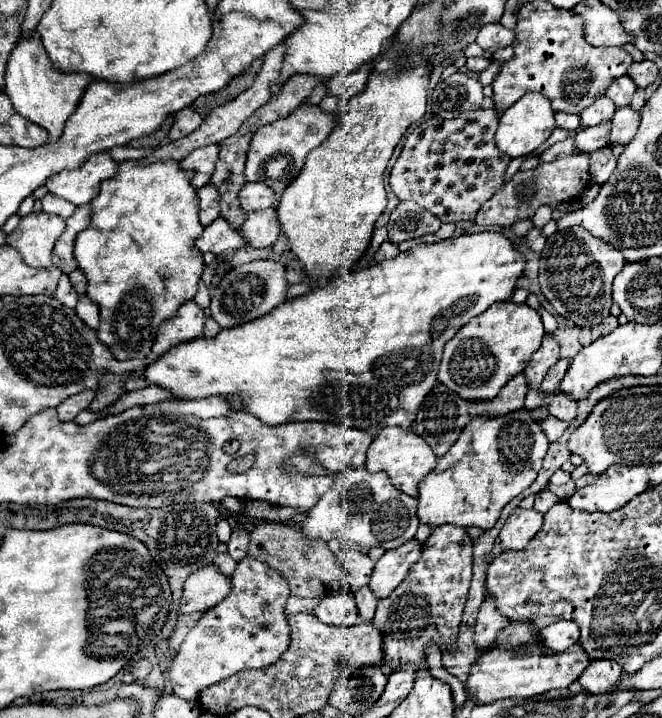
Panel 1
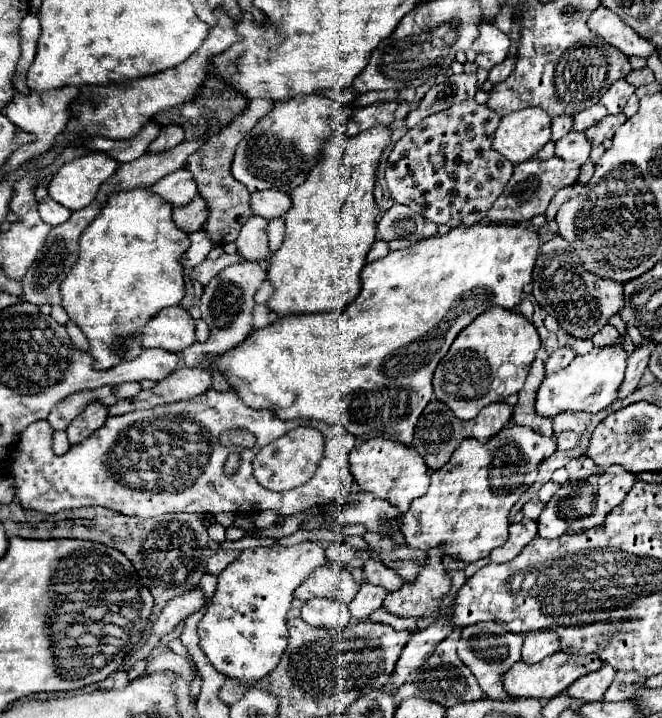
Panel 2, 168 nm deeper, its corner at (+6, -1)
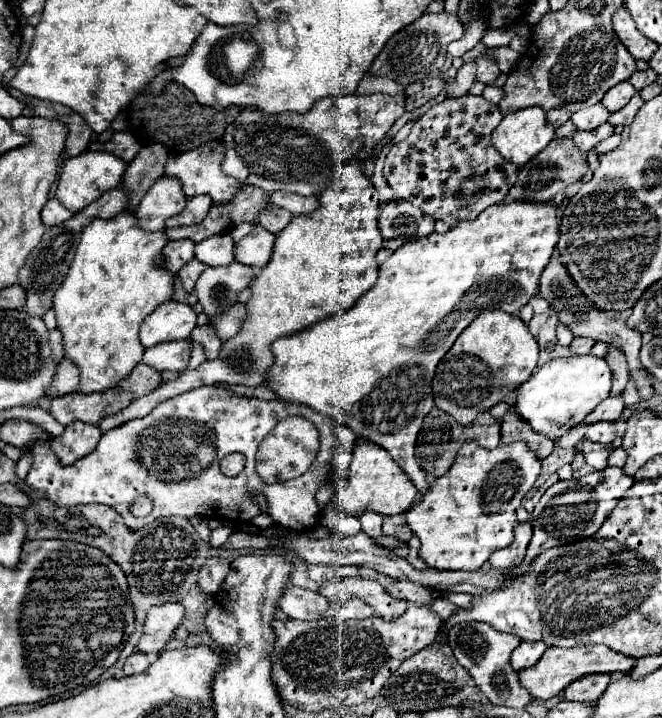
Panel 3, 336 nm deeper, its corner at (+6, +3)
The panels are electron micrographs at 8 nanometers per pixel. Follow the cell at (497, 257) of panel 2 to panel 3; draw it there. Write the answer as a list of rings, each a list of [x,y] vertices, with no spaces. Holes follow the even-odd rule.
[[[510,202],[510,204],[494,204],[490,208],[486,208],[476,220],[472,222],[458,222],[456,226],[452,226],[446,234],[430,234],[426,238],[420,238],[420,240],[410,240],[406,242],[402,248],[398,248],[396,252],[392,252],[392,256],[380,264],[378,268],[378,282],[372,286],[370,292],[366,292],[348,312],[342,312],[342,314],[336,314],[336,316],[330,316],[330,318],[324,318],[316,324],[312,324],[310,328],[304,328],[296,334],[290,334],[290,336],[282,336],[278,340],[272,342],[272,354],[274,354],[274,364],[268,368],[266,372],[266,386],[284,402],[290,402],[290,404],[304,404],[316,412],[322,412],[326,416],[332,416],[336,420],[342,420],[350,426],[354,424],[364,424],[364,438],[386,448],[390,452],[390,456],[402,466],[402,470],[410,476],[410,480],[414,482],[414,486],[418,488],[420,494],[424,494],[428,488],[430,488],[430,474],[426,474],[418,462],[416,462],[416,456],[414,456],[414,446],[416,446],[416,436],[418,436],[418,430],[422,426],[422,420],[424,416],[432,410],[434,406],[434,398],[432,398],[432,390],[430,390],[430,384],[432,384],[432,376],[434,376],[434,370],[438,366],[438,362],[442,360],[442,356],[450,350],[450,346],[454,344],[454,340],[462,334],[462,330],[482,312],[482,310],[494,310],[494,308],[500,308],[508,314],[518,314],[518,310],[536,294],[538,290],[538,278],[544,270],[544,266],[548,264],[552,252],[554,252],[554,246],[558,242],[558,226],[560,226],[560,218],[558,218],[558,212],[556,212],[556,206],[552,206],[550,202],[542,202],[542,204],[534,204],[534,202]]]

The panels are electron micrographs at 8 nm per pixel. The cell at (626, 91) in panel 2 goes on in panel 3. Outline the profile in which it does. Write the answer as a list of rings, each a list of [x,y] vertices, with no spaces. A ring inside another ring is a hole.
[[[626,80],[626,82],[618,84],[618,86],[612,86],[612,88],[604,94],[602,104],[604,104],[610,112],[616,112],[616,110],[624,108],[634,94],[636,94],[636,88]]]

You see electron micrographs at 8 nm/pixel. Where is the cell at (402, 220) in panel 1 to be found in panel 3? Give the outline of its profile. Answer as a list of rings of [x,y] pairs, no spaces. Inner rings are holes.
[[[392,200],[382,208],[378,228],[384,238],[398,238],[408,242],[432,234],[434,218],[406,200]]]

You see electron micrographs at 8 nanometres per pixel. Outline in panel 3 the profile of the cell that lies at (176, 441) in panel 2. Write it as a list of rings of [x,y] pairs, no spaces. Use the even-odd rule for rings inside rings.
[[[206,386],[170,398],[158,404],[148,416],[128,420],[122,426],[108,430],[102,434],[94,452],[70,466],[62,466],[50,448],[50,442],[40,440],[32,446],[32,468],[26,476],[26,484],[32,490],[44,492],[46,500],[56,506],[68,508],[90,502],[112,506],[132,530],[162,516],[194,518],[210,512],[218,512],[230,520],[250,522],[262,510],[254,496],[264,496],[275,524],[302,532],[318,522],[320,508],[316,506],[314,494],[326,484],[334,458],[340,452],[338,430],[340,426],[334,418],[306,406],[248,398],[228,388]],[[286,416],[302,416],[316,424],[320,432],[320,456],[316,456],[306,474],[280,484],[264,484],[256,474],[254,454],[264,436]],[[228,452],[242,452],[246,456],[246,468],[234,478],[224,476],[218,466]],[[138,496],[148,496],[152,500],[152,512],[146,518],[136,518],[130,512],[132,502]]]

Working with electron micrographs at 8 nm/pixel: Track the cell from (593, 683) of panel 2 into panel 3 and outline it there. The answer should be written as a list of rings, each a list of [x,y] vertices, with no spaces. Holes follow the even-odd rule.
[[[590,674],[590,676],[582,676],[578,680],[574,680],[566,690],[564,690],[564,698],[566,700],[574,700],[574,702],[596,702],[604,690],[608,688],[612,676],[610,674]]]

